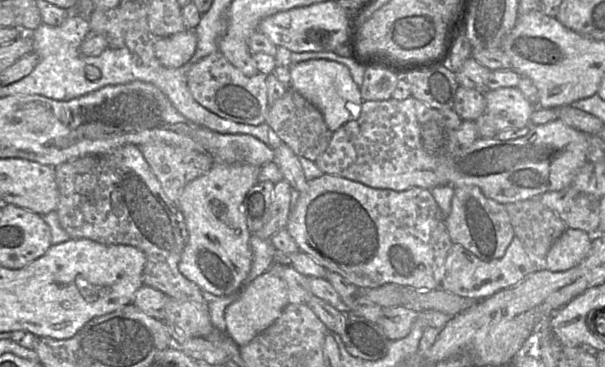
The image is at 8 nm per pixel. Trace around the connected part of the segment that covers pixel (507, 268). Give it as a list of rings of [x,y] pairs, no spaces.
[[[514,236],[504,256],[493,261],[483,261],[460,244],[452,244],[446,258],[441,288],[460,297],[469,298],[475,302],[487,299],[501,290],[521,283],[526,277],[544,270],[545,258],[529,254],[522,242]]]

